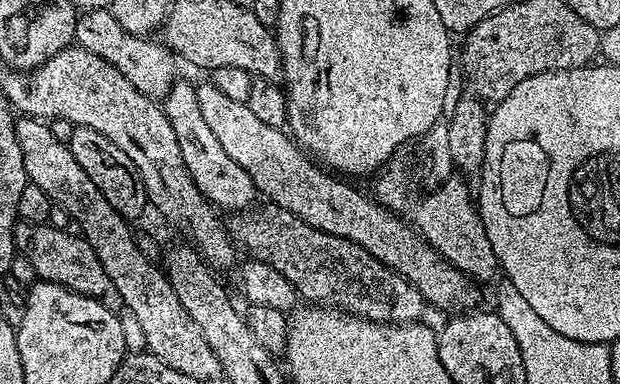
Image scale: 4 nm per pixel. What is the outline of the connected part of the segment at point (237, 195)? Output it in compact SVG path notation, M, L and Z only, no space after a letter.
M176 80L171 91L161 102L173 128L177 132L177 144L181 146L181 160L185 160L185 168L189 168L189 176L193 176L193 184L207 197L207 201L220 211L242 212L252 205L257 198L253 180L249 180L249 172L236 164L221 148L217 136L209 128L209 124L201 116L201 108L197 104L197 89L183 80Z

